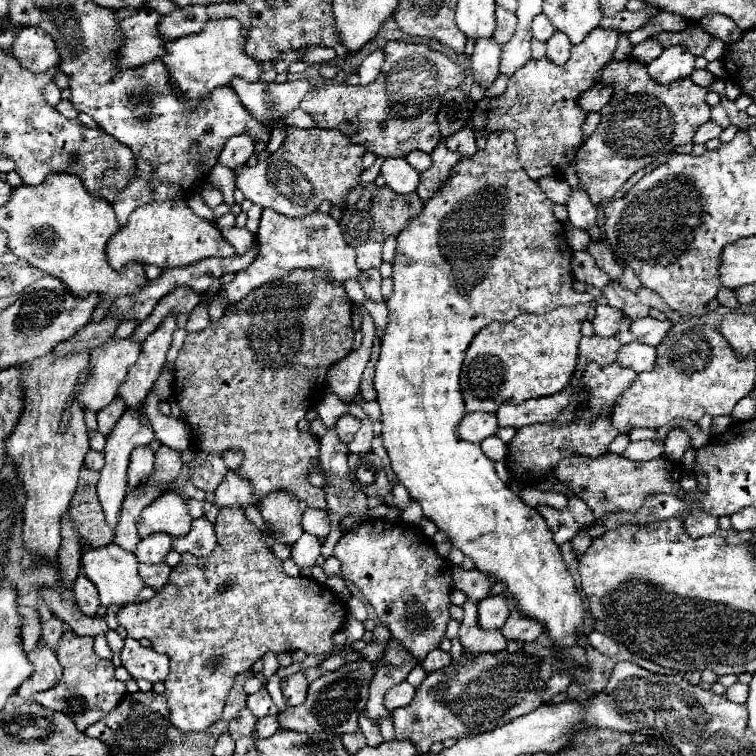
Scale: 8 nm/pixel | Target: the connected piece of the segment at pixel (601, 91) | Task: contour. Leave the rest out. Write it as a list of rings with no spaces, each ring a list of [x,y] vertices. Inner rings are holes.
[[[595,84],[593,88],[589,88],[589,92],[581,94],[577,104],[585,110],[585,112],[599,112],[611,98],[611,86],[605,84]]]

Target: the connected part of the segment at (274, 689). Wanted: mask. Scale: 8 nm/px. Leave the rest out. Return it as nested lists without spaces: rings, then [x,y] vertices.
[[[271,676],[271,678],[269,678],[269,682],[267,682],[267,690],[269,690],[273,702],[277,704],[279,712],[285,712],[287,702],[285,702],[285,698],[283,698],[283,694],[281,694],[281,680],[279,680],[277,676]]]

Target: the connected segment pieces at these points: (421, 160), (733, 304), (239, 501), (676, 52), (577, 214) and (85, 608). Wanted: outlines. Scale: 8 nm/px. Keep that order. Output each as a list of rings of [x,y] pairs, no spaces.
[[[411,152],[411,154],[407,156],[407,160],[409,160],[409,164],[413,164],[415,170],[419,170],[419,172],[423,172],[425,168],[429,168],[429,164],[433,164],[431,156],[429,156],[429,154],[423,154],[423,152]]]
[[[721,288],[719,290],[719,294],[717,294],[717,298],[719,298],[719,304],[721,306],[725,306],[725,308],[739,308],[739,302],[737,302],[737,296],[735,296],[735,290],[733,288]]]
[[[229,472],[221,486],[215,490],[215,504],[219,506],[243,506],[253,502],[255,498],[249,480],[237,476],[237,472]]]
[[[671,46],[663,50],[659,58],[647,64],[649,76],[659,84],[671,84],[673,80],[689,78],[695,70],[695,56],[683,46]]]
[[[571,188],[569,198],[565,202],[565,208],[569,212],[569,222],[577,228],[587,230],[591,224],[595,224],[597,220],[597,208],[593,206],[593,202],[589,200],[587,192],[583,188]]]
[[[79,574],[75,584],[73,584],[73,594],[75,594],[75,602],[81,608],[81,612],[85,616],[95,616],[97,608],[99,608],[99,594],[95,584],[85,578],[85,574]]]

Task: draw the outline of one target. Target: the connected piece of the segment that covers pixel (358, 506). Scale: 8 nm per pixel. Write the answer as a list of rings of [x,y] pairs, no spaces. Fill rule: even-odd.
[[[327,430],[327,434],[319,440],[319,466],[321,466],[321,474],[325,478],[325,496],[327,496],[327,504],[329,504],[329,517],[331,531],[327,536],[325,543],[322,545],[321,554],[327,559],[342,536],[338,527],[339,520],[347,514],[359,514],[359,516],[371,516],[371,510],[367,508],[367,496],[363,492],[359,492],[355,486],[351,486],[349,482],[349,466],[347,466],[347,446],[337,438],[337,434],[333,430]]]

